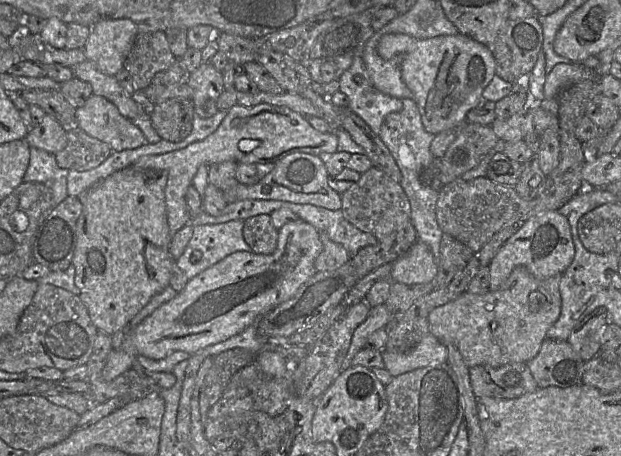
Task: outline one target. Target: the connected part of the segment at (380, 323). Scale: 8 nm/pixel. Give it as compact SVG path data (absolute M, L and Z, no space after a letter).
M384 303L371 308L365 321L355 329L352 335L350 347L340 367L340 372L353 366L353 358L361 349L365 348L368 337L379 329L385 329L391 317L392 313Z

